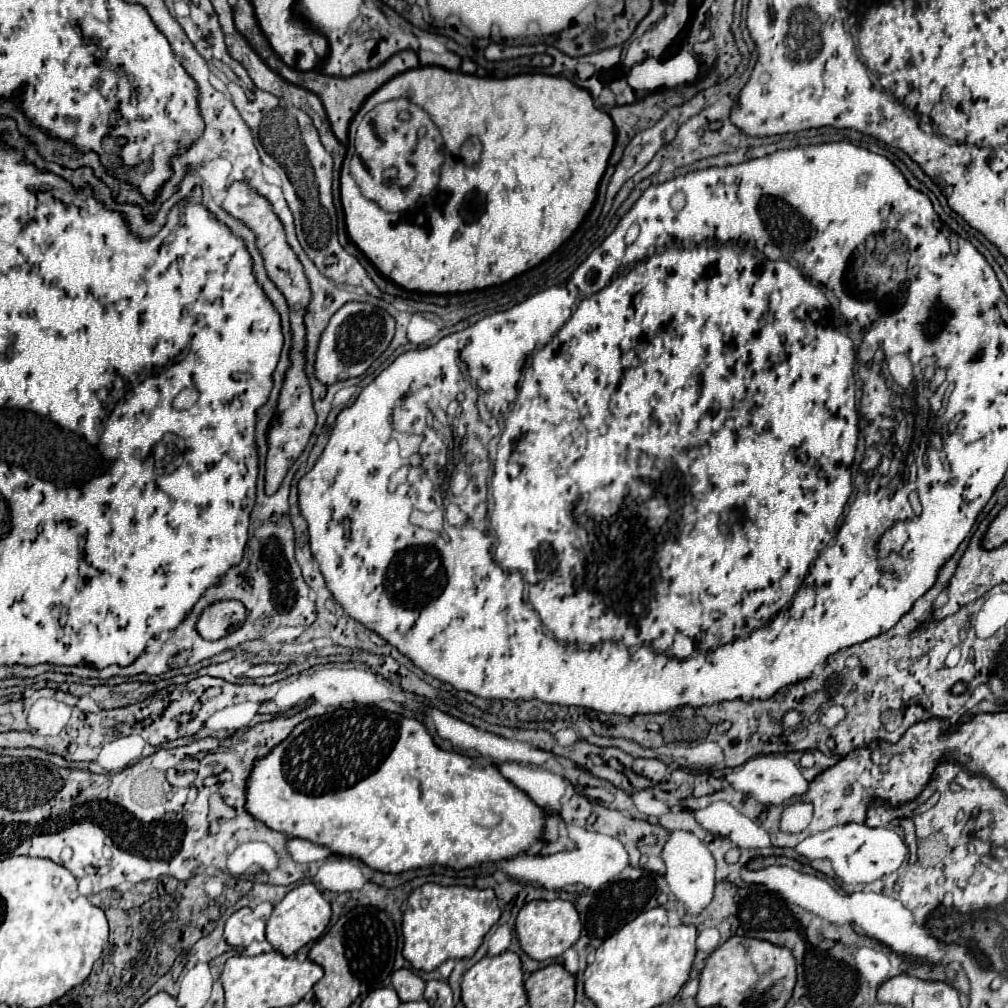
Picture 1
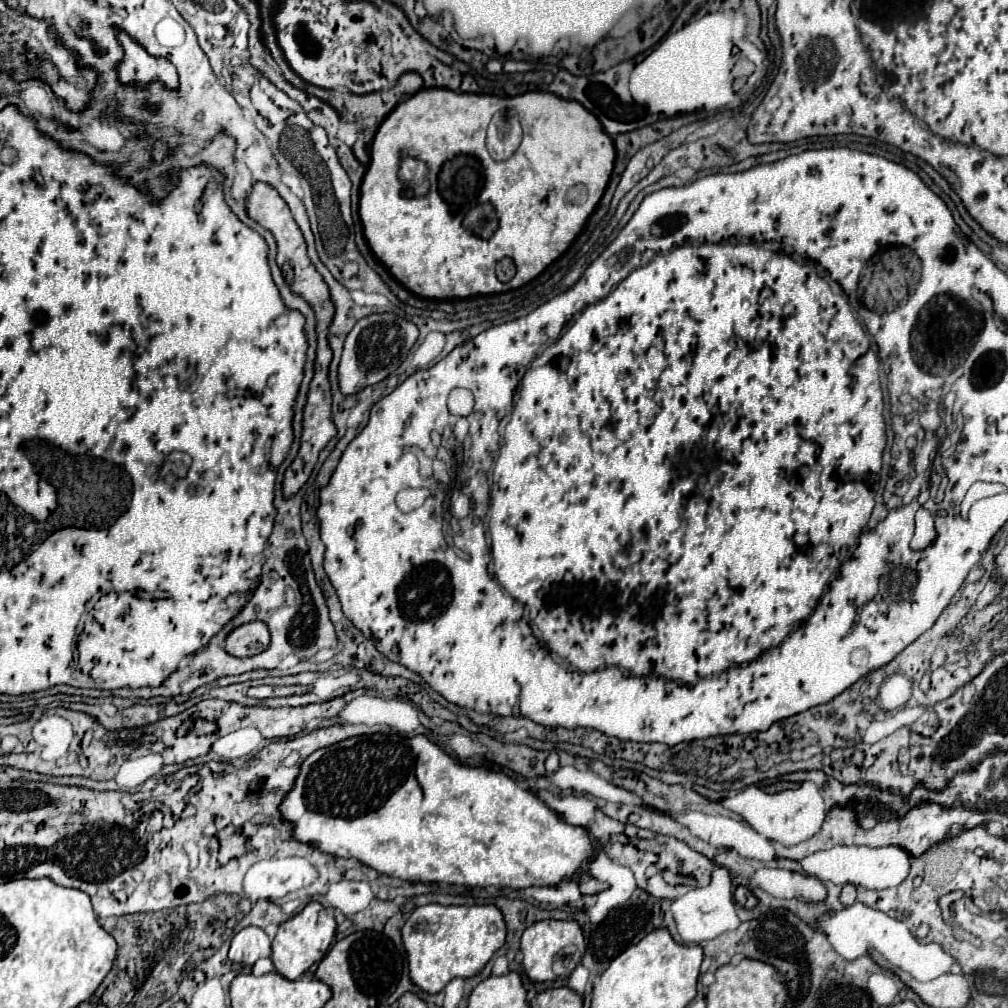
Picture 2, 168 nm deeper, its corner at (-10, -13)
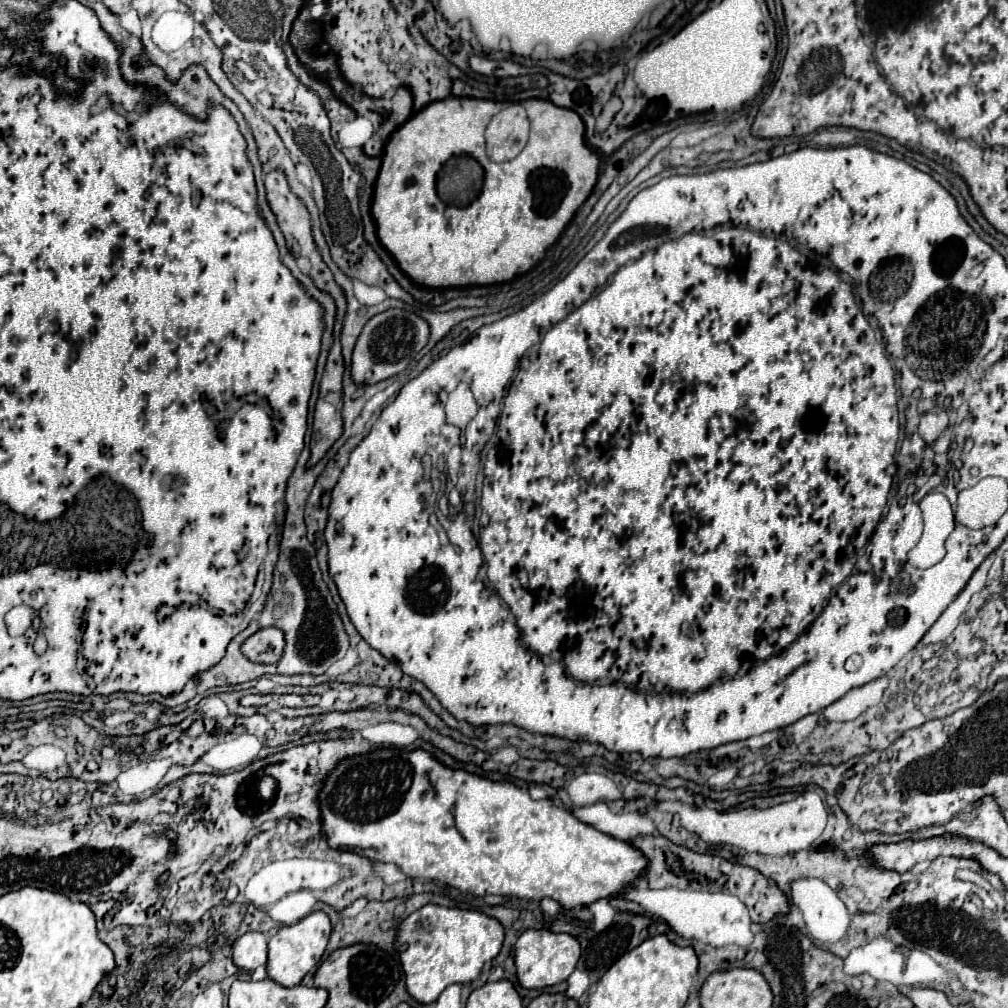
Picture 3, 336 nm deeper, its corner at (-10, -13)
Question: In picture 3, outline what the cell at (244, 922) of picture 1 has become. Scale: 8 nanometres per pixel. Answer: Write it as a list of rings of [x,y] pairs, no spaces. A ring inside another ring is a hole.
[[[248,931],[232,943],[234,965],[246,971],[254,971],[260,965],[266,965],[268,957],[268,939],[264,933]]]

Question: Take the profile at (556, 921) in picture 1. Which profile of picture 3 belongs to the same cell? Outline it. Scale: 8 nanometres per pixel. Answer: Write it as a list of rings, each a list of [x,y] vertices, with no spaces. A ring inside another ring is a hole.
[[[528,929],[514,945],[514,961],[518,983],[524,989],[544,989],[570,977],[580,959],[580,943],[568,933],[552,933],[548,929]]]

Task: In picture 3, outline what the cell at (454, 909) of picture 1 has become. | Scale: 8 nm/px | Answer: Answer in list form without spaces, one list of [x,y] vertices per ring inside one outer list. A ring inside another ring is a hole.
[[[424,905],[400,923],[396,951],[406,973],[406,989],[418,1003],[432,1003],[452,983],[474,981],[482,965],[492,961],[504,941],[504,927],[498,919],[472,909]]]

